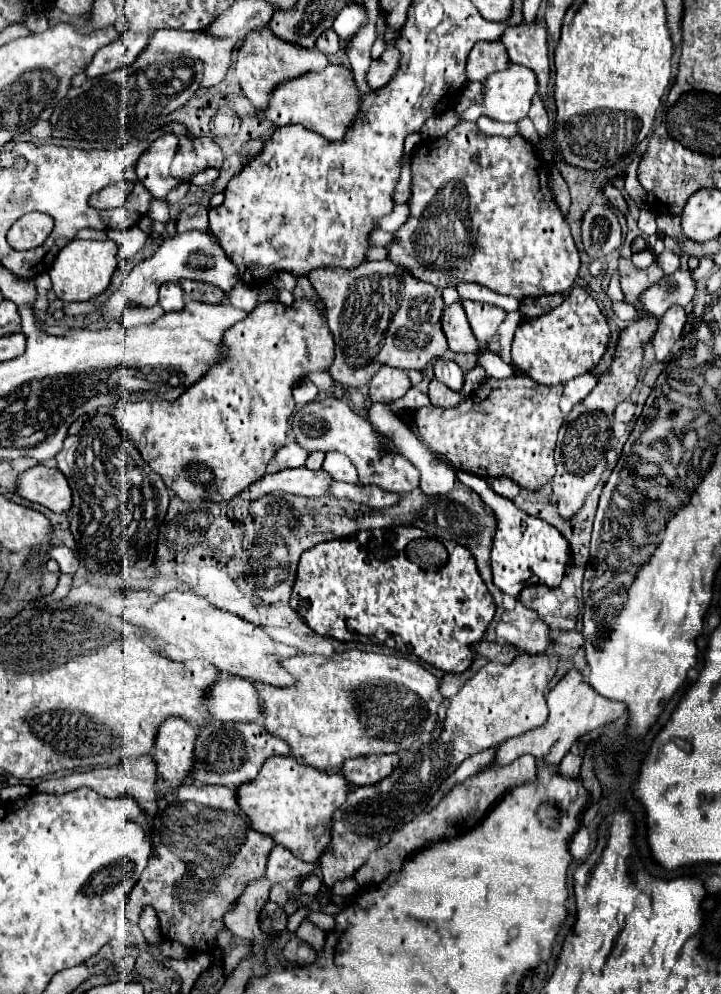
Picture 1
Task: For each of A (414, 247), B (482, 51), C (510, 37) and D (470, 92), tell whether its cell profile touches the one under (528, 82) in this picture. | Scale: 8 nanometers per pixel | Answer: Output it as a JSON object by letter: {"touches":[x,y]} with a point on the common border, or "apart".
{"A":{"touches":[468,120]},"B":{"touches":[496,71]},"C":{"touches":[532,71]},"D":{"touches":[482,102]}}

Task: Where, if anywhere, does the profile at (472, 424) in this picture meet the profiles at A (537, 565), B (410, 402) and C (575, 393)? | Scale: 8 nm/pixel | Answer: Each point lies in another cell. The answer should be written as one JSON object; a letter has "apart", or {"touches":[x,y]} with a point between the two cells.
{"A":{"touches":[472,473]},"B":{"touches":[421,409]},"C":{"touches":[559,402]}}

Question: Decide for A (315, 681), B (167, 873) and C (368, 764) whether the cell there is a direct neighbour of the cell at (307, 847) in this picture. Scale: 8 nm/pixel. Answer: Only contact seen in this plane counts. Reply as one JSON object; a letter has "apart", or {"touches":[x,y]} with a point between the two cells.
{"A":{"touches":[310,766]},"B":{"touches":[248,821]},"C":{"touches":[345,778]}}

